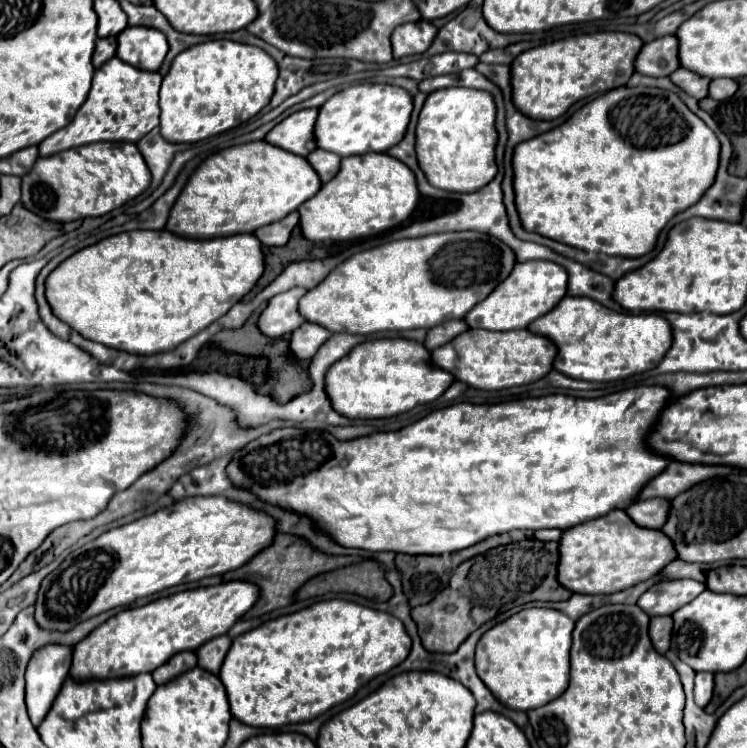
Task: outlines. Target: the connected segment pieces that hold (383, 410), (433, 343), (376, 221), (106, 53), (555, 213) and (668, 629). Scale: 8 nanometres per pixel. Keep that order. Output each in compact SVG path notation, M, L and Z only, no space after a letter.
M374 339L356 345L326 371L326 395L332 409L342 417L384 419L438 399L452 381L448 371L432 367L430 353L420 343L408 339Z
M462 319L448 321L448 323L440 325L440 327L432 327L432 329L428 329L428 333L426 333L424 347L426 347L428 351L434 351L436 347L452 341L452 339L454 339L456 335L460 335L464 329L468 329L468 327L466 327L466 323L464 323Z
M384 153L344 157L340 169L300 209L300 229L308 241L354 241L398 227L410 217L418 201L416 177L404 163Z
M102 37L96 41L96 51L94 51L92 63L98 69L102 63L112 59L114 55L116 55L116 37Z
M620 87L612 89L592 101L588 101L584 107L580 107L570 119L566 119L562 125L532 137L528 141L522 141L512 155L512 169L514 169L514 203L516 211L520 217L520 223L526 231L538 233L542 237L554 239L558 243L590 251L590 253L602 253L602 255L614 255L614 257L642 257L646 255L656 239L662 227L680 211L684 211L688 205L696 203L704 191L710 187L712 177L716 175L718 167L718 155L720 155L720 143L716 135L706 127L702 119L698 119L682 101L676 93L656 89L656 87Z
M652 617L650 619L650 639L658 653L666 653L670 649L672 639L672 617Z

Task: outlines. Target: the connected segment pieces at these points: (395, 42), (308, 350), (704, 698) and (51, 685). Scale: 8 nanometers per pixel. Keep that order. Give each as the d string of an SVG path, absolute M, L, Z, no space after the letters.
M414 21L414 23L404 23L394 29L392 33L392 51L394 59L406 57L406 55L420 55L424 53L430 45L432 39L436 37L436 27L430 21Z
M302 323L296 331L292 331L290 337L290 351L296 359L300 361L308 361L312 359L312 355L320 349L320 345L324 343L324 339L328 339L332 333L312 325L312 323Z
M696 673L696 687L694 687L694 699L698 707L706 707L712 699L714 691L714 675L712 673Z
M48 643L40 647L26 669L26 705L30 721L38 727L58 695L72 665L72 647Z

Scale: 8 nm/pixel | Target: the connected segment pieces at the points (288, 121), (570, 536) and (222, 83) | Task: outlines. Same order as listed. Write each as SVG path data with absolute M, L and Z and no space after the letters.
M302 109L280 121L266 137L264 141L280 147L284 151L290 151L294 155L306 157L316 149L314 143L314 123L316 123L318 109Z
M614 511L612 515L604 515L604 519L594 519L592 523L582 523L580 527L570 527L562 533L560 539L560 583L574 593L616 593L628 589L636 583L642 583L654 575L658 575L666 565L676 559L676 549L672 539L660 529L648 529L636 525L624 511Z
M214 39L176 55L160 89L160 133L170 143L196 143L224 133L260 113L274 95L278 67L262 49Z

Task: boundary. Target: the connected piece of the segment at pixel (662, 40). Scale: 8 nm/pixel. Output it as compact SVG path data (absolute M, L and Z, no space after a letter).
M674 35L658 37L640 49L634 61L634 69L636 73L648 77L668 77L672 71L680 67L676 51L678 39Z

